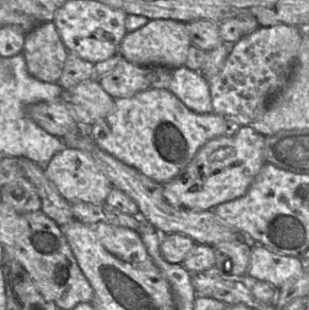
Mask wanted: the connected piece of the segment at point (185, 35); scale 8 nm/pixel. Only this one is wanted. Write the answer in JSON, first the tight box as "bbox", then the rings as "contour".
{"bbox":[120,19,192,69],"contour":[[[171,19],[151,20],[143,27],[127,33],[120,43],[122,57],[139,66],[165,66],[172,69],[185,64],[192,45],[187,23]]]}

